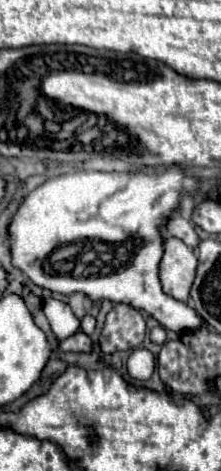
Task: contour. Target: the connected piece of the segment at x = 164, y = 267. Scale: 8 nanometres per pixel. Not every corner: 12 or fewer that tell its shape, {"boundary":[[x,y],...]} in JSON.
{"boundary":[[165,238],[159,264],[163,292],[187,302],[195,282],[195,252]]}

